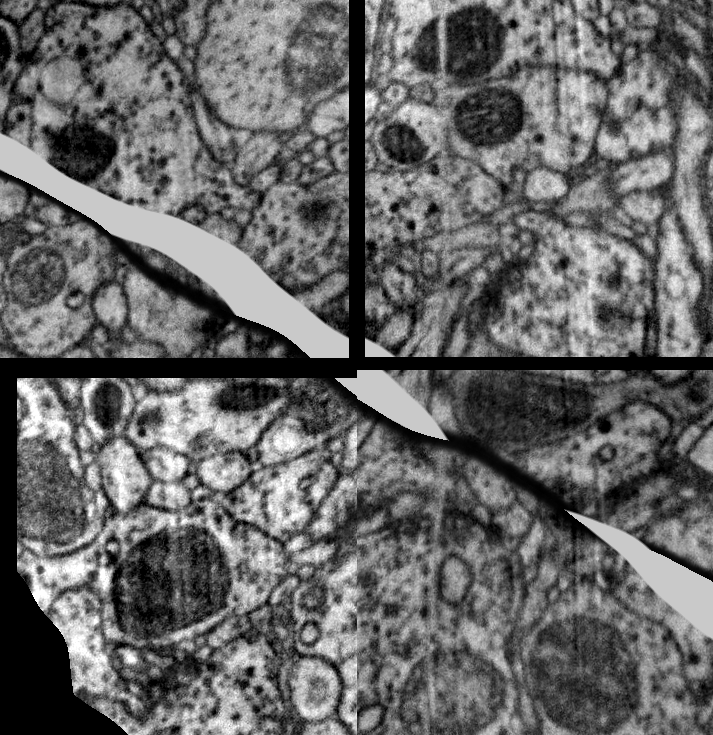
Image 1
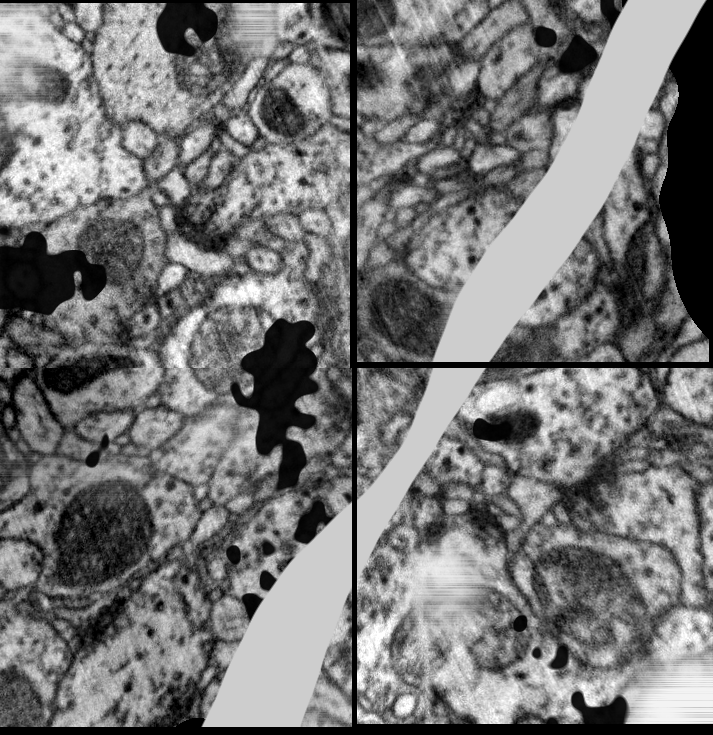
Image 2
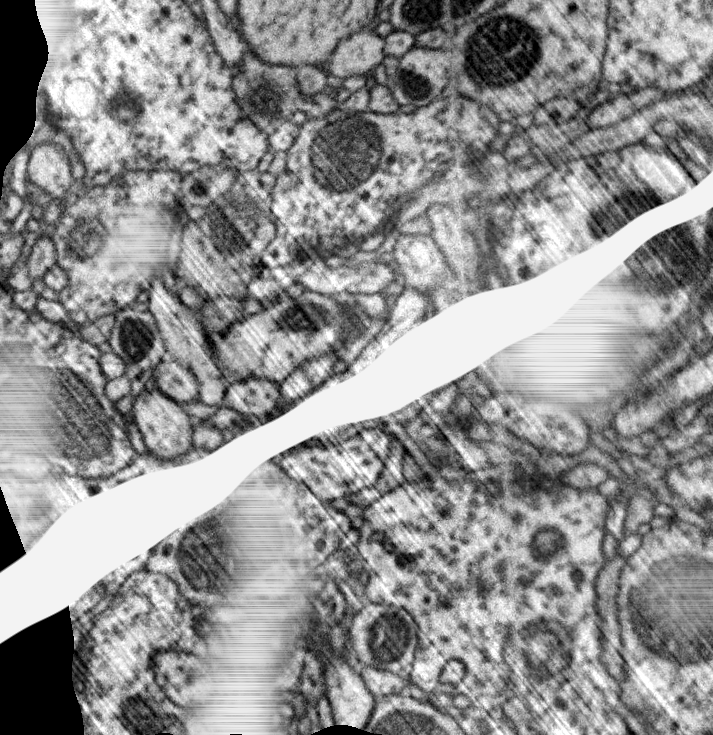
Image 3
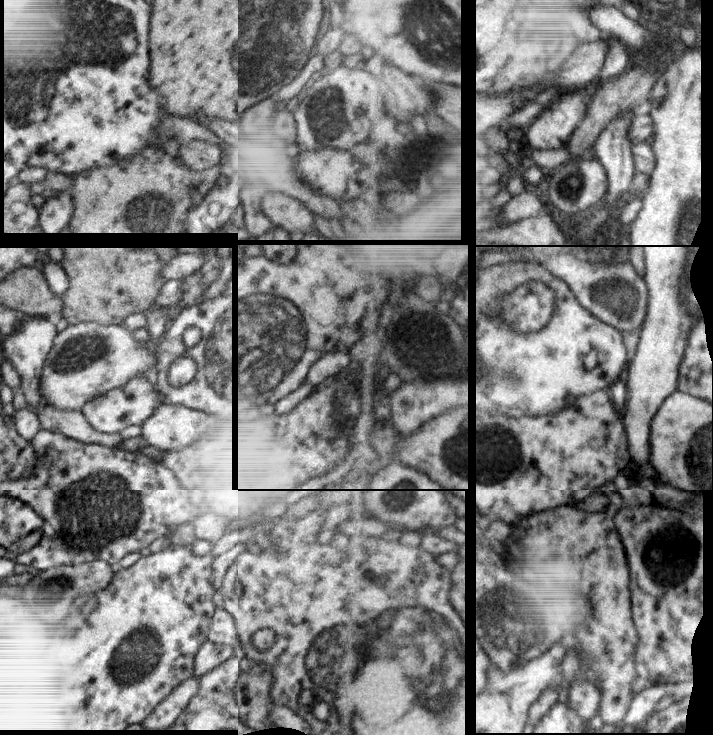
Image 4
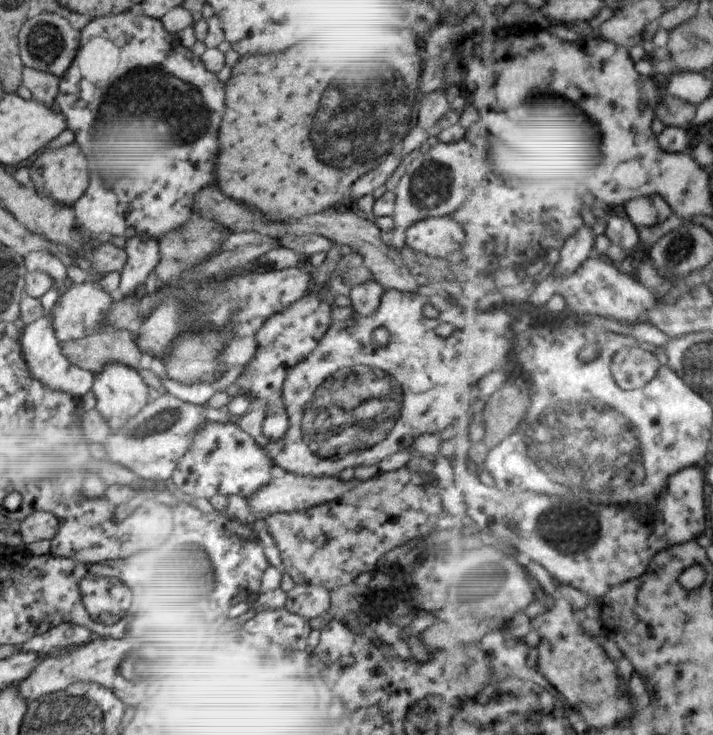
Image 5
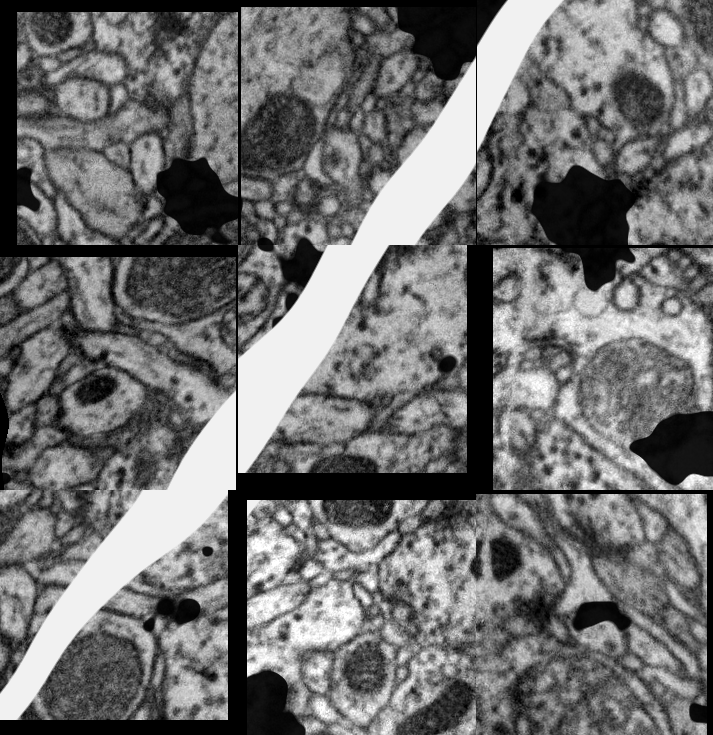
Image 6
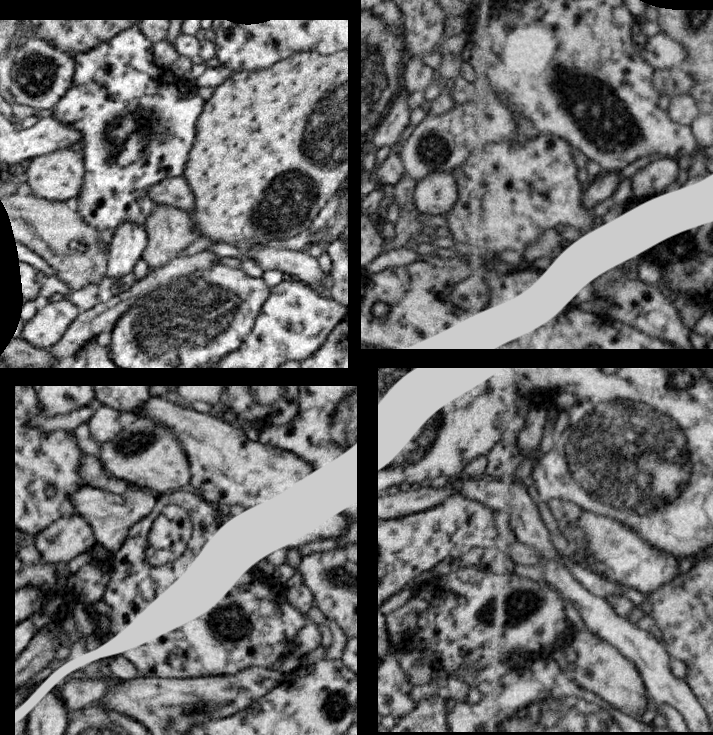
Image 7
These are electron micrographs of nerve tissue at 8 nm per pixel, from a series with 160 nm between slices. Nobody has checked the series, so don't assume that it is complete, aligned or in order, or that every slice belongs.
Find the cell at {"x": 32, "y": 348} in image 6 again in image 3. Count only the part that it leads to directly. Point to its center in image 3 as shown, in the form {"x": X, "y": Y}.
{"x": 128, "y": 44}

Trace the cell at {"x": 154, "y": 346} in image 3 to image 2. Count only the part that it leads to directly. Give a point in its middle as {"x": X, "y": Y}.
{"x": 3, "y": 366}

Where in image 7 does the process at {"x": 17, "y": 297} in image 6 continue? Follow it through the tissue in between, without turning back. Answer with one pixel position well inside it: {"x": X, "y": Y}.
{"x": 47, "y": 327}

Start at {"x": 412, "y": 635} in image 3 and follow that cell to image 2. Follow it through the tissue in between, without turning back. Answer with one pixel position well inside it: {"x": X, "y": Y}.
{"x": 230, "y": 620}

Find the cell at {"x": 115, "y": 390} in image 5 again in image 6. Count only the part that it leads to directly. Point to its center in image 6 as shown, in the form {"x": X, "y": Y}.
{"x": 89, "y": 270}

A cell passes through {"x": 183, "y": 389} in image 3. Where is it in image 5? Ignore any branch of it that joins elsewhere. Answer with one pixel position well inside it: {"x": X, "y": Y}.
{"x": 222, "y": 459}

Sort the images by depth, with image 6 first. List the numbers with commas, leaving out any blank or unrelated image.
6, 7, 5, 4, 2, 1, 3

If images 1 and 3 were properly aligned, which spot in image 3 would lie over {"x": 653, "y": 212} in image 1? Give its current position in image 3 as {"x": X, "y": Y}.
{"x": 672, "y": 126}

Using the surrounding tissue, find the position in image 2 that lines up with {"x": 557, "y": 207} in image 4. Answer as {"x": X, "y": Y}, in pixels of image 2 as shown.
{"x": 514, "y": 151}

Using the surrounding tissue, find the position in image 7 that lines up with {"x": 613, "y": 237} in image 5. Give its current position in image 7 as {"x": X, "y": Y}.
{"x": 617, "y": 205}

